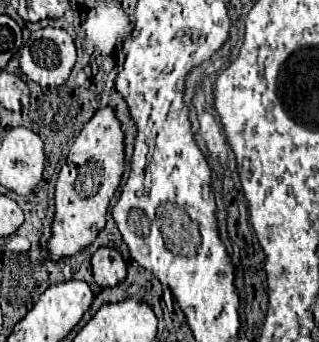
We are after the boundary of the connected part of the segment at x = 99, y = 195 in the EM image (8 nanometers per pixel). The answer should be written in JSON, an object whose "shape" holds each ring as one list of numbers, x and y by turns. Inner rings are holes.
{"shape":[[107,105,99,109,91,121,85,123,83,131,71,145,55,187,57,209,53,221,53,235,49,239,49,253,53,259,63,259,79,253,89,243,93,243,99,231,105,227,105,215,111,195,115,195,125,173,123,137,125,135,115,115,115,109]]}

